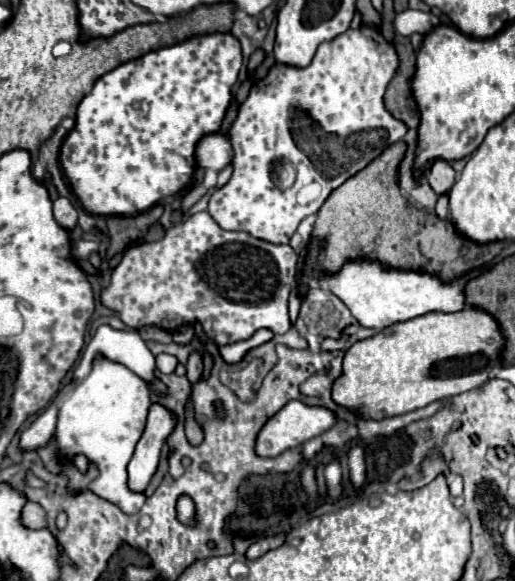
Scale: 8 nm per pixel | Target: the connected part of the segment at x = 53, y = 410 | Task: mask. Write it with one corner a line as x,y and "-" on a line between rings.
51,402
49,408
45,408
27,430
23,430
19,440
21,450
37,452
39,448
45,448
49,440
55,436
55,422
57,422
57,404

